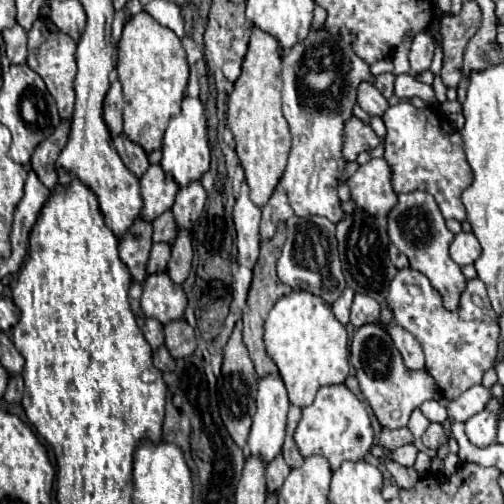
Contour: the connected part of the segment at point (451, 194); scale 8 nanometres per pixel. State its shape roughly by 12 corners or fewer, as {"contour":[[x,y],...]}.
{"contour":[[436,106],[382,116],[392,186],[466,222],[460,132]]}

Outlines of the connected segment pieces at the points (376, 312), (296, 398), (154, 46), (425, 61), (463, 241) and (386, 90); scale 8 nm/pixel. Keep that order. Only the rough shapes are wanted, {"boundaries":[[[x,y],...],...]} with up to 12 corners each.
{"boundaries":[[[356,294],[350,324],[358,328],[380,320],[380,304]],[[282,296],[266,350],[292,404],[348,376],[348,332],[322,298]],[[146,10],[124,24],[124,134],[162,146],[188,86],[182,40]],[[416,34],[408,52],[412,74],[428,70],[434,42]],[[472,232],[456,234],[450,256],[456,264],[474,264],[482,254]],[[380,74],[376,88],[390,98],[394,94],[396,74]]]}

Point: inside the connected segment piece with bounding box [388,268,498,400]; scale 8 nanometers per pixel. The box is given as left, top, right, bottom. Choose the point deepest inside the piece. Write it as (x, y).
(460, 346)

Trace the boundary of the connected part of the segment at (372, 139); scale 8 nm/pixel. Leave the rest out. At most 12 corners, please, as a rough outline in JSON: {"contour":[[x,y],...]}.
{"contour":[[358,118],[346,124],[344,158],[356,160],[380,144],[376,132]]}

